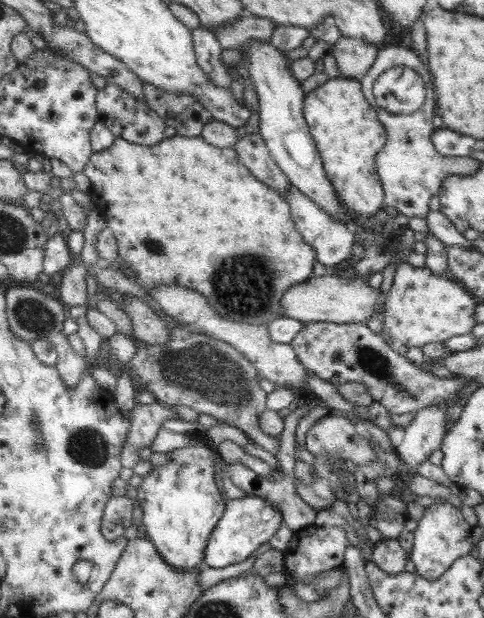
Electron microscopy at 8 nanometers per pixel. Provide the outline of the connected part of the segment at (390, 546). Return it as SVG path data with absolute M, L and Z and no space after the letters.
M384 539L382 542L377 542L368 550L368 560L390 575L405 571L408 559L409 555L398 541L393 539Z

